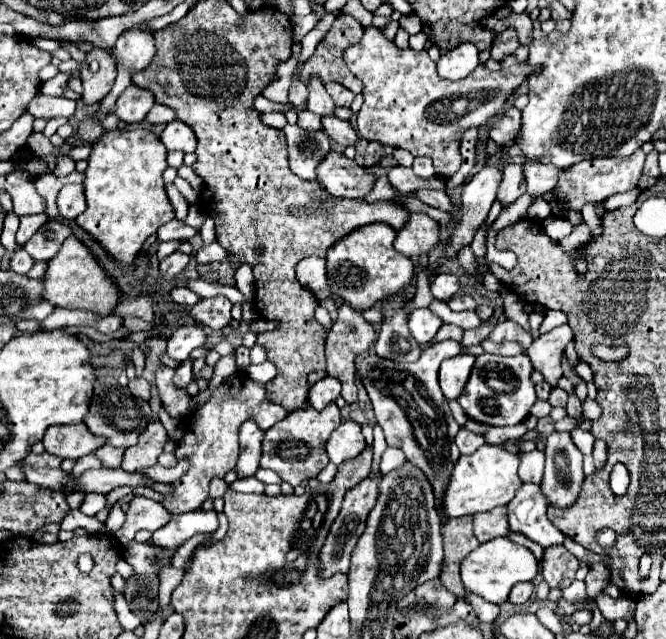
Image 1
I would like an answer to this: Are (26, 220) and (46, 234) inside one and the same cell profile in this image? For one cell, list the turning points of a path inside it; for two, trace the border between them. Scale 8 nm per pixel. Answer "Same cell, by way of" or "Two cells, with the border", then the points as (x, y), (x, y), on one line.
Two cells, with the border (22, 246), (37, 232), (37, 229), (39, 229), (41, 225), (44, 225), (48, 221), (48, 219)

